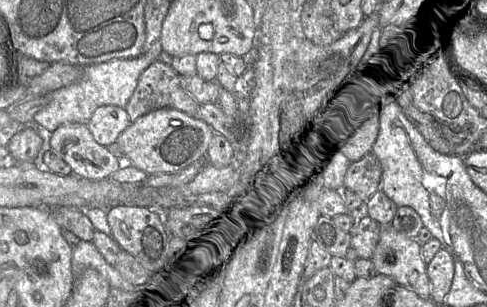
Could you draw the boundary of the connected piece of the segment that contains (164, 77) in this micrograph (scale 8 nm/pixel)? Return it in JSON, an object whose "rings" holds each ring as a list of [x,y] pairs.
{"rings":[[[159,60],[150,64],[140,75],[137,86],[124,107],[131,122],[161,108],[180,110],[187,115],[196,113],[199,103],[180,84],[180,75],[169,64]]]}

